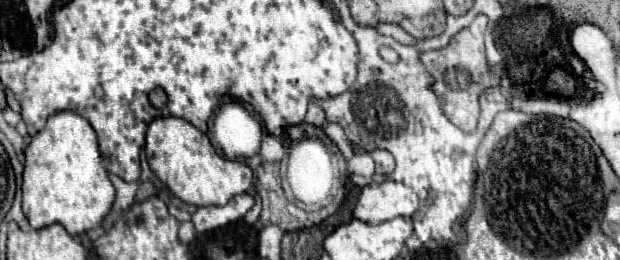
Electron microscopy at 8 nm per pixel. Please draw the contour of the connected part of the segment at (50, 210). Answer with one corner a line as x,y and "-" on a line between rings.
73,111
53,113
25,149
23,213
29,225
33,229
43,229
59,223
67,233
81,235
95,229
105,219
113,201
115,189
103,165
91,123

